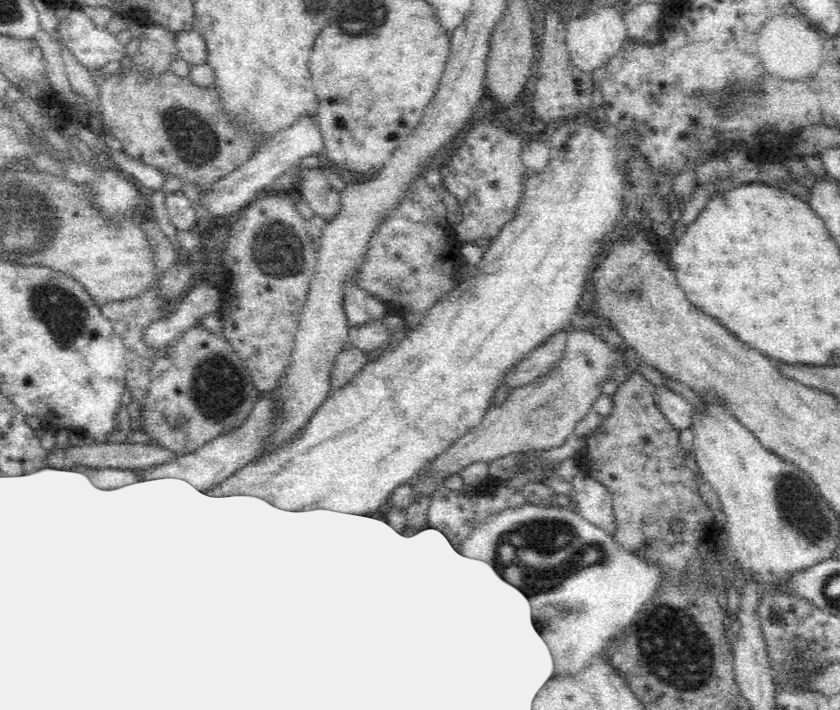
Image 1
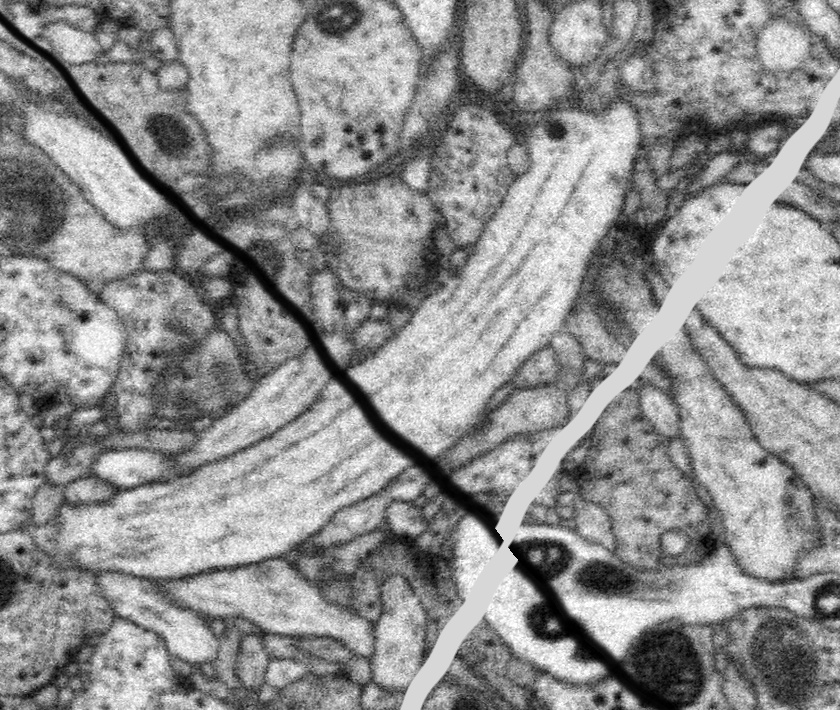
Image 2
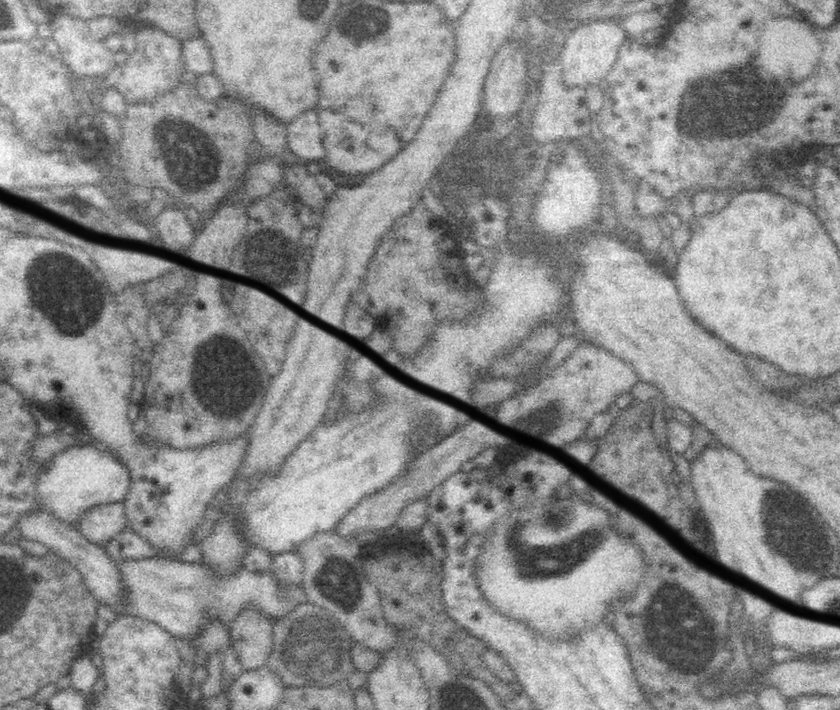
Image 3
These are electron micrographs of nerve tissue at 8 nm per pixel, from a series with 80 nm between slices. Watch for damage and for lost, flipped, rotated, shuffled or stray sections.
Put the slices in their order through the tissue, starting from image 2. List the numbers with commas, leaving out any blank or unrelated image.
2, 1, 3

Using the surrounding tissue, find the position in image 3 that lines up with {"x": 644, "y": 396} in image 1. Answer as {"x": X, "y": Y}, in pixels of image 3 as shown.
{"x": 636, "y": 412}

